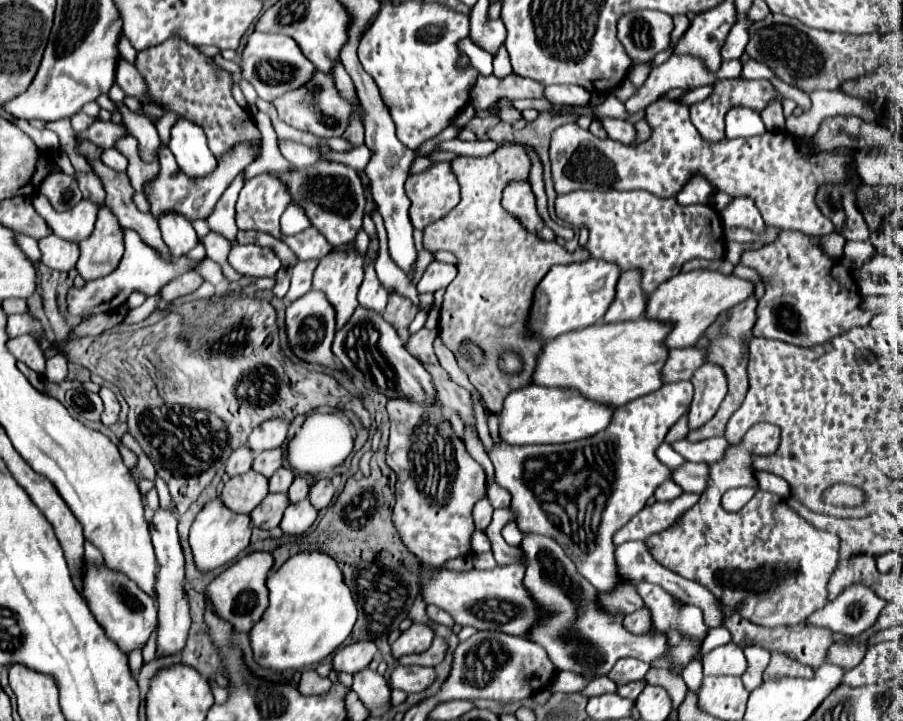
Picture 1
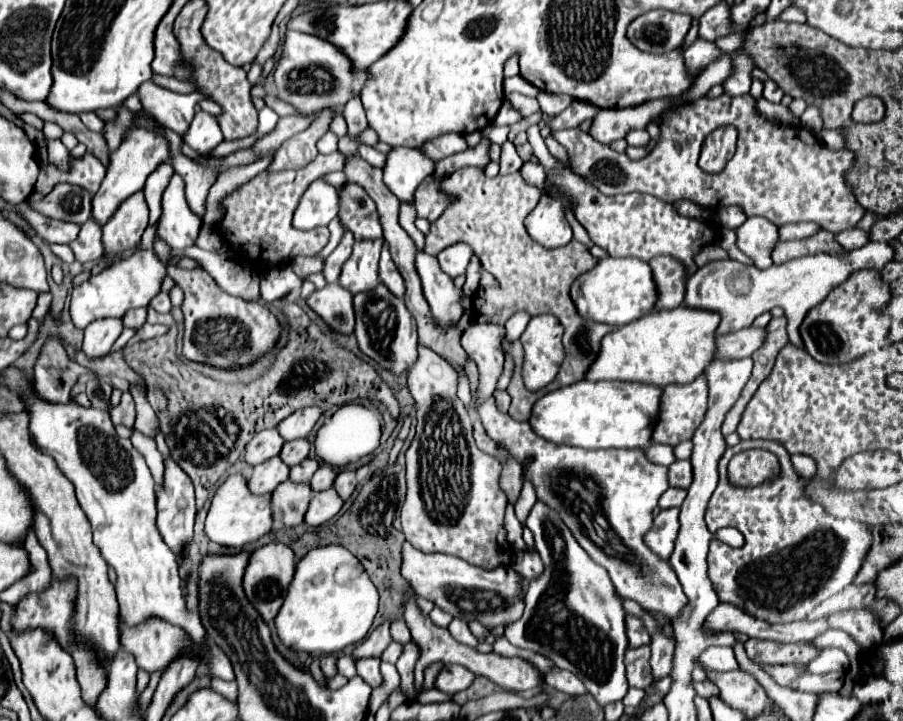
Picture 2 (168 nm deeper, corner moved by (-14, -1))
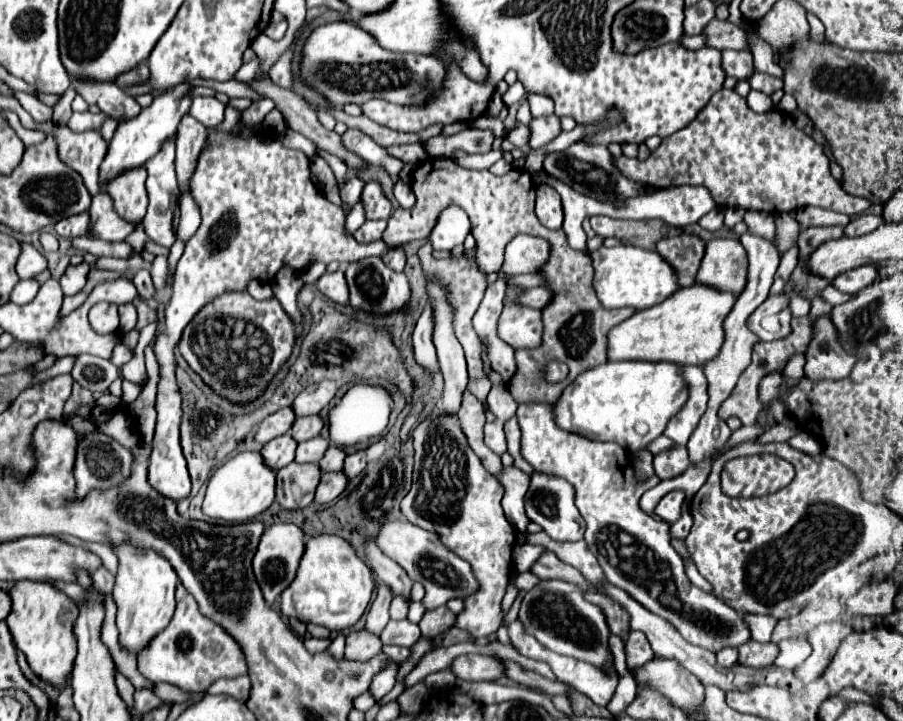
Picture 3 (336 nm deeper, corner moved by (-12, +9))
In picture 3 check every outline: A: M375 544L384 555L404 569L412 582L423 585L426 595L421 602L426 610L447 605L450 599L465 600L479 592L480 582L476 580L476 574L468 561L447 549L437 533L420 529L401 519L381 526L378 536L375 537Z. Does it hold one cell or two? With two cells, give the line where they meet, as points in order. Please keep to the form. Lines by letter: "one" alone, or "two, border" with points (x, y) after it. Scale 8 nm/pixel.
A: one

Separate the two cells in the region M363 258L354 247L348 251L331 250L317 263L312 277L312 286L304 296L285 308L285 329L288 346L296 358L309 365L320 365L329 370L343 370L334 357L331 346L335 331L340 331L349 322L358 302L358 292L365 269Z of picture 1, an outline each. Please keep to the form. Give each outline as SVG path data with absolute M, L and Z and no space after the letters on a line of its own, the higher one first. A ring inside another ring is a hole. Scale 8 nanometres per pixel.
M354 247L348 251L331 250L328 255L324 255L317 263L312 277L311 290L317 290L324 293L326 299L335 310L336 326L335 331L340 331L345 323L349 322L354 311L356 311L358 302L358 292L365 269L363 269L363 258Z
M310 289L304 296L289 304L285 308L284 322L288 346L296 358L311 366L319 364L331 371L343 370L331 349L332 341L335 338L335 310L324 293Z

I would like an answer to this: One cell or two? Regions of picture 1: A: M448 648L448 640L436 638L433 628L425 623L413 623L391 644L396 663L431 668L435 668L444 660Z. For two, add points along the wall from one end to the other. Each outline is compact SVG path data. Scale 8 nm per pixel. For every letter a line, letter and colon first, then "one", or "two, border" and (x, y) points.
A: two, border (435, 637), (423, 651), (405, 654), (395, 661)

